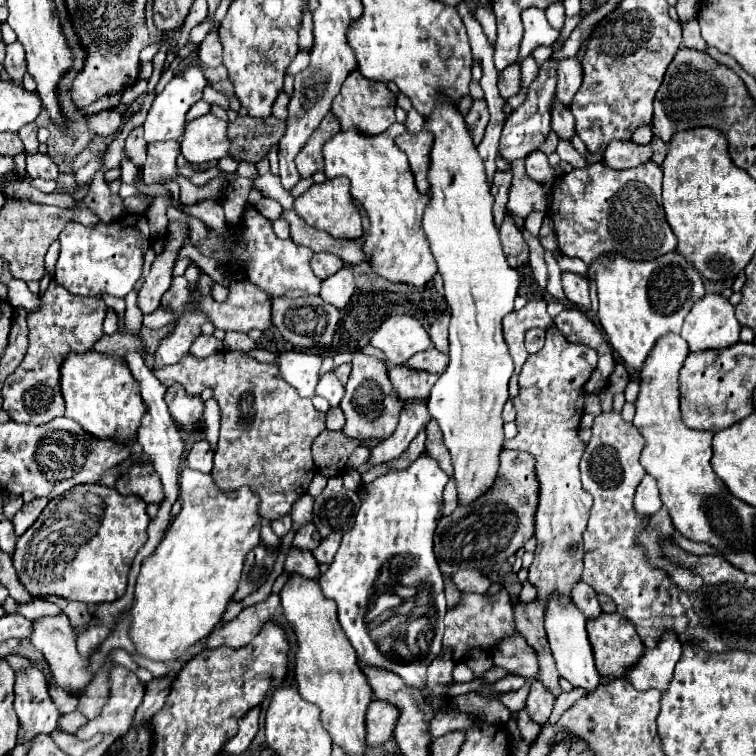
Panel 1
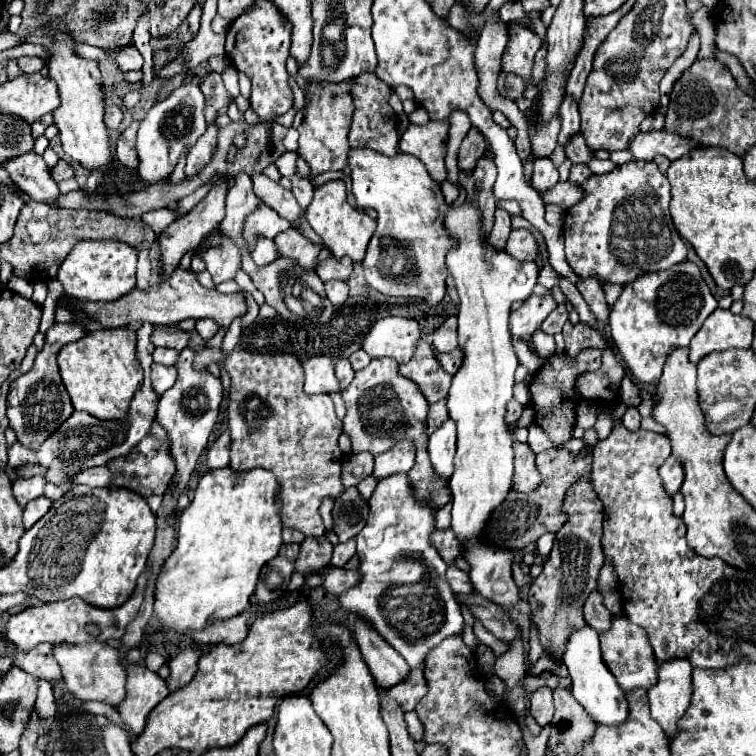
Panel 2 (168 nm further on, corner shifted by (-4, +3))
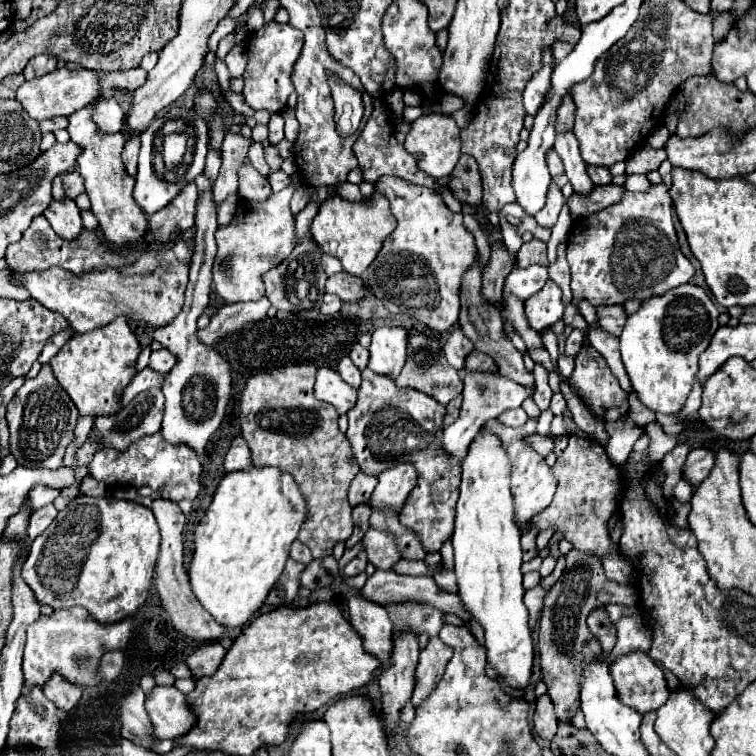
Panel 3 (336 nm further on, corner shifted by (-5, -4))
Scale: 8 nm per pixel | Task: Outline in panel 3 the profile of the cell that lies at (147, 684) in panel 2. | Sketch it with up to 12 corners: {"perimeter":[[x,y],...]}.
{"perimeter":[[155,686],[145,708],[159,740],[197,726],[187,696]]}

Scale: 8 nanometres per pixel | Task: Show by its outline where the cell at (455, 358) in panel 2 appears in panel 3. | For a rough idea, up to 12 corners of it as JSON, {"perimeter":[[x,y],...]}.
{"perimeter":[[473,350],[467,356],[467,370],[495,372],[497,362]]}

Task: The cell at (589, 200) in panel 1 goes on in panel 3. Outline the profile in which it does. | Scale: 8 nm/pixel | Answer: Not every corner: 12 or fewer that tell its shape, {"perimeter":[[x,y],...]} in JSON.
{"perimeter":[[669,188],[625,192],[569,234],[573,304],[687,284]]}

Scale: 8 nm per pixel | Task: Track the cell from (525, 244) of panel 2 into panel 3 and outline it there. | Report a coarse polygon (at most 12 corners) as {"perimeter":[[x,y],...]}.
{"perimeter":[[537,238],[523,244],[517,266],[549,264],[547,244]]}

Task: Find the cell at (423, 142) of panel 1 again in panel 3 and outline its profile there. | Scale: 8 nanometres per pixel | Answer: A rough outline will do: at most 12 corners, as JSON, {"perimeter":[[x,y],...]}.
{"perimeter":[[423,114],[405,148],[417,166],[449,176],[461,156],[459,128],[447,114]]}

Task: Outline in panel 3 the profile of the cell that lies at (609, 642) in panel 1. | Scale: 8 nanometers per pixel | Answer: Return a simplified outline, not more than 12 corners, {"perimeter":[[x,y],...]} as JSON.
{"perimeter":[[645,652],[611,664],[617,698],[645,714],[669,698]]}

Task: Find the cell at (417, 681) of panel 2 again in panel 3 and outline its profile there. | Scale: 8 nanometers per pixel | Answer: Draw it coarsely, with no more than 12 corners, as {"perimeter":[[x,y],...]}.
{"perimeter":[[429,640],[415,670],[415,706],[435,690],[453,648]]}

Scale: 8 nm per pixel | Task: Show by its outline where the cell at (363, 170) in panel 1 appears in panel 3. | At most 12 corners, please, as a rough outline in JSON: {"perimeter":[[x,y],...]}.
{"perimeter":[[377,180],[397,228],[363,278],[391,314],[459,322],[477,258],[463,214]]}

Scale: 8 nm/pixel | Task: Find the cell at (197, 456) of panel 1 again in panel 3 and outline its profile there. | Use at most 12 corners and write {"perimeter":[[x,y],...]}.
{"perimeter":[[243,436],[231,442],[225,470],[251,468],[251,452]]}

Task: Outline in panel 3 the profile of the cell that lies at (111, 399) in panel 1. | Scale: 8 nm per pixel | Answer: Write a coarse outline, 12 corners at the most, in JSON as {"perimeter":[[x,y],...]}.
{"perimeter":[[127,320],[73,334],[51,370],[81,416],[111,416],[141,348]]}

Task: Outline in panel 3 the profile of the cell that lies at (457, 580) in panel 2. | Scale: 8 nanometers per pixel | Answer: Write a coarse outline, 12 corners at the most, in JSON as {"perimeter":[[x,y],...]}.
{"perimeter":[[449,570],[433,574],[435,584],[443,592],[457,592],[455,574]]}

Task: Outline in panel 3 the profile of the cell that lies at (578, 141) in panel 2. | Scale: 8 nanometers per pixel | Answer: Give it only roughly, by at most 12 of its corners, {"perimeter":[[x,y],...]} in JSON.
{"perimeter":[[589,166],[591,180],[595,186],[611,184],[609,168]]}

